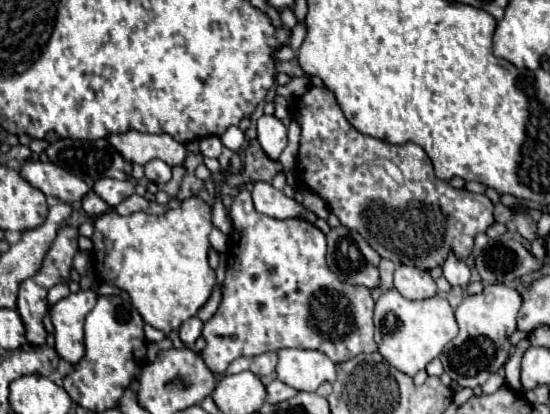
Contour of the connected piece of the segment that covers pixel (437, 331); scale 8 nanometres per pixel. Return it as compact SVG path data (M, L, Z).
M387 289L375 303L375 341L379 353L391 367L405 375L415 375L425 369L435 357L441 355L445 345L457 335L457 321L451 305L443 297L431 297L425 301L407 301L397 289Z

